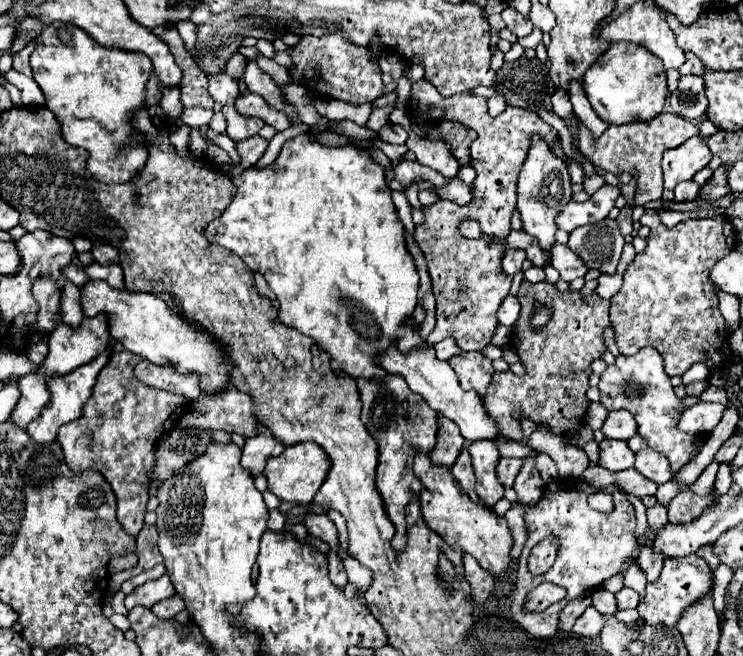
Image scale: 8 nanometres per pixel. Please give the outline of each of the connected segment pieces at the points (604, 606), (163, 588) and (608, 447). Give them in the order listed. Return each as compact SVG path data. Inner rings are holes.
M599 588L592 593L593 606L600 612L612 613L617 611L617 603L613 593Z
M168 575L156 579L156 581L146 581L144 585L136 587L132 593L126 595L124 599L124 605L126 605L126 611L130 611L132 607L136 605L144 605L144 607L152 607L154 603L166 599L166 597L172 597L176 591L168 579Z
M604 439L600 443L600 465L610 471L630 469L634 465L634 453L626 441Z

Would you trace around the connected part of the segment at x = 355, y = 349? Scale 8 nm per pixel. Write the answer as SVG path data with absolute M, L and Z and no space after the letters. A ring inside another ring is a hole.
M296 135L294 139L288 139L278 155L278 159L268 165L266 169L246 169L242 175L234 177L232 183L236 185L236 195L232 199L232 203L224 209L224 213L214 219L208 229L206 229L206 239L212 245L220 245L228 251L232 251L234 255L238 255L240 259L244 259L244 263L254 271L254 273L262 273L262 277L266 279L268 287L276 293L276 301L278 301L278 315L276 315L276 323L282 323L290 329L296 329L298 333L312 337L314 345L312 345L312 353L320 355L320 353L328 353L330 355L330 363L332 363L332 371L336 377L346 375L352 379L384 379L386 371L374 363L374 359L378 357L378 353L382 353L384 349L388 349L390 345L396 345L400 353L410 353L412 349L422 349L428 347L428 343L418 335L418 323L414 321L412 313L418 305L418 273L414 269L414 261L412 255L406 249L404 243L404 231L402 231L402 223L398 219L396 207L390 199L390 187L386 183L384 171L380 171L380 167L376 167L368 155L364 155L362 151L358 151L352 145L346 147L324 147L312 139L308 139L306 135Z

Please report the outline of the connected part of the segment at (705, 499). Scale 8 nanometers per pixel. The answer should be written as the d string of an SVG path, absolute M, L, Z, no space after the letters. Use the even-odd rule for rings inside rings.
M684 489L670 501L668 519L670 523L690 523L692 519L698 519L706 509L714 507L718 499L720 495L716 491L708 495L696 495L690 489Z

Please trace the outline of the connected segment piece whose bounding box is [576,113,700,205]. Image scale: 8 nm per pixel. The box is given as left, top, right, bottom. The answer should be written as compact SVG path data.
M660 113L652 121L634 121L634 123L620 125L620 127L610 125L598 139L594 139L592 131L580 119L576 119L576 129L578 129L576 141L578 141L580 153L586 159L590 159L596 167L610 171L614 175L620 175L624 171L638 173L636 175L636 197L640 197L640 205L662 197L662 169L660 169L662 153L666 149L682 145L690 137L700 135L700 131L694 123L682 119L680 115L674 115L674 113Z

